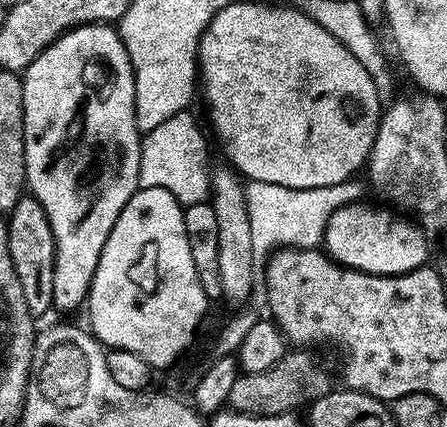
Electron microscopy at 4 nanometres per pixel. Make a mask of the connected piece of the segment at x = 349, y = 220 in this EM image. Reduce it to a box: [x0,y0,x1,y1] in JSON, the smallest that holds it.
[322,201,428,274]

